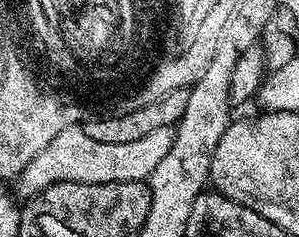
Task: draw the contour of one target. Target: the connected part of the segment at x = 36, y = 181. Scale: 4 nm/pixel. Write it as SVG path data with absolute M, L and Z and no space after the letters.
M75 126L62 130L24 166L24 170L16 177L18 184L17 195L29 198L42 192L48 186L56 182L88 182L89 184L103 184L104 182L132 182L133 180L149 181L152 170L160 166L164 154L174 141L174 128L159 126L158 129L150 131L145 138L136 142L109 143L95 142L84 134L81 126Z

